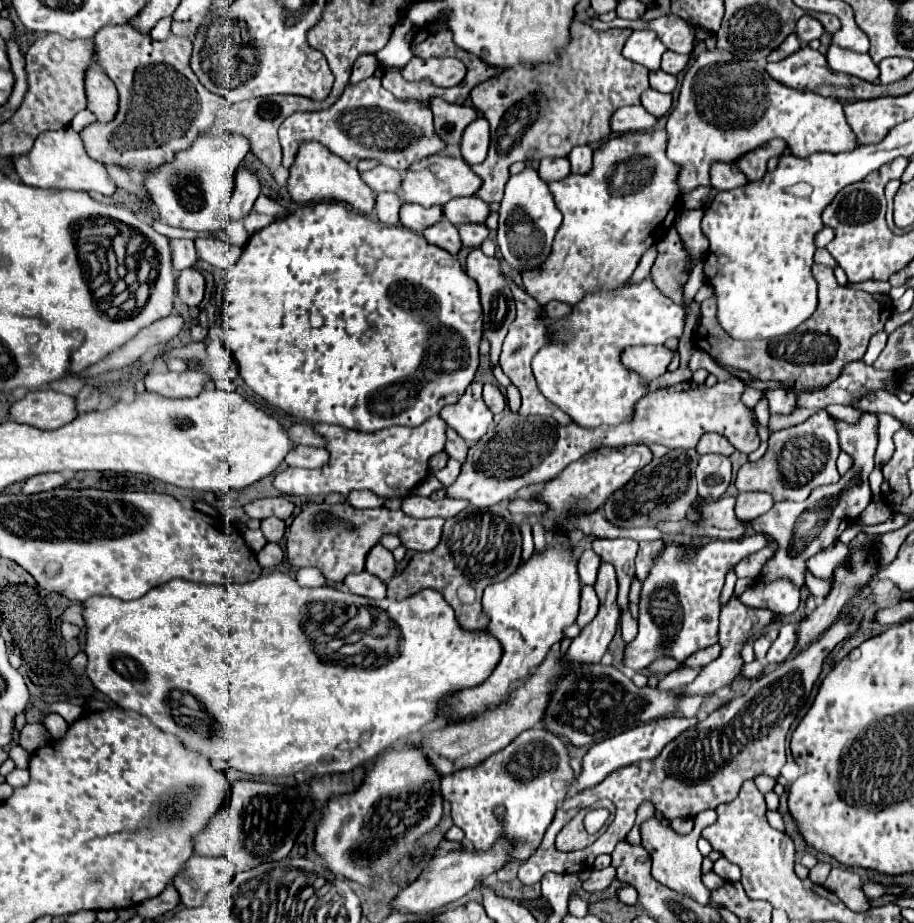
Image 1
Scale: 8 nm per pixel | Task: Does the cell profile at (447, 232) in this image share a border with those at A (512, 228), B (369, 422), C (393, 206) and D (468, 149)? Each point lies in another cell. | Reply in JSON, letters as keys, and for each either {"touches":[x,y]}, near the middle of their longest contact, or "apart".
{"A":"apart","B":{"touches":[438,246]},"C":"apart","D":"apart"}

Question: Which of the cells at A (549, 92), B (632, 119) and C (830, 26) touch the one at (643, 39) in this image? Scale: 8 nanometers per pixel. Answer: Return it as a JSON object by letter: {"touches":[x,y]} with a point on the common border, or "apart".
{"A":{"touches":[632,59]},"B":"apart","C":"apart"}

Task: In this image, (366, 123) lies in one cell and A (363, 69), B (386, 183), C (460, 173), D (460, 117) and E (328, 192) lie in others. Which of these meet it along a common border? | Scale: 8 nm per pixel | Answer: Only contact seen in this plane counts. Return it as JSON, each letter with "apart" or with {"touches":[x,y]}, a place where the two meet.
{"A":{"touches":[361,80]},"B":{"touches":[391,167]},"C":{"touches":[422,159]},"D":{"touches":[434,126]},"E":{"touches":[325,147]}}

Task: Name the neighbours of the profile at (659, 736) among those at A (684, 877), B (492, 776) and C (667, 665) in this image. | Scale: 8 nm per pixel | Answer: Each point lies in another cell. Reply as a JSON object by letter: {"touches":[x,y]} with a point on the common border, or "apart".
{"A":"apart","B":{"touches":[572,783]},"C":"apart"}

